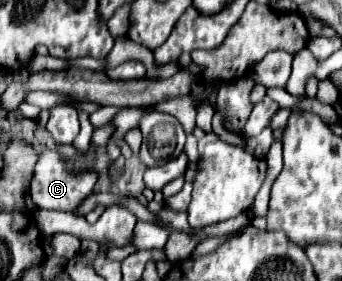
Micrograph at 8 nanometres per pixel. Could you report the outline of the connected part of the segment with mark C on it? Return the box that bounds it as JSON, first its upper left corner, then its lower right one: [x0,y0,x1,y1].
[30,150,98,212]

